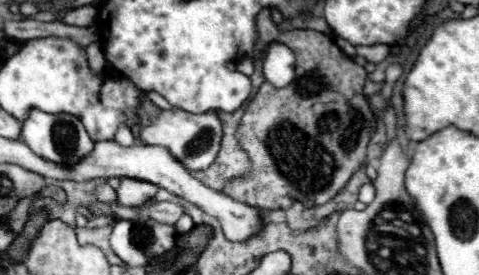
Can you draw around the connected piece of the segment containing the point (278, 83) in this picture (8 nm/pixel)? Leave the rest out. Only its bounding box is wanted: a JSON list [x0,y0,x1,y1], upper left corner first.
[263,42,295,88]

